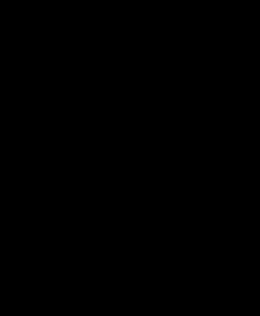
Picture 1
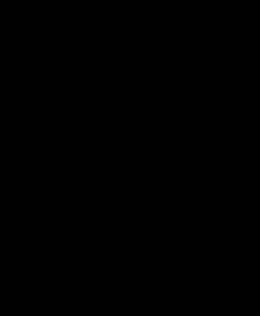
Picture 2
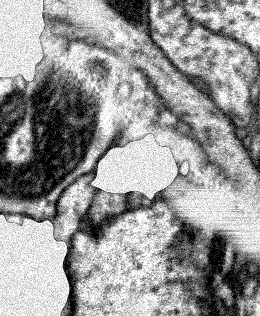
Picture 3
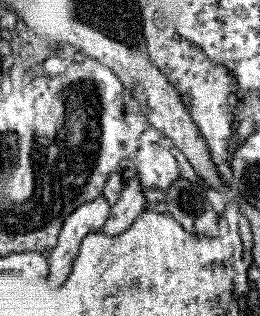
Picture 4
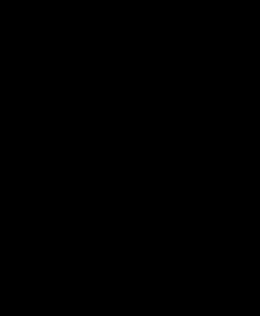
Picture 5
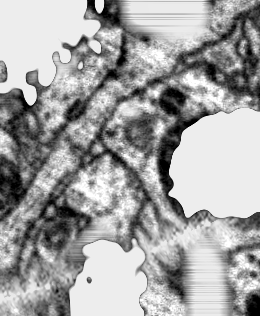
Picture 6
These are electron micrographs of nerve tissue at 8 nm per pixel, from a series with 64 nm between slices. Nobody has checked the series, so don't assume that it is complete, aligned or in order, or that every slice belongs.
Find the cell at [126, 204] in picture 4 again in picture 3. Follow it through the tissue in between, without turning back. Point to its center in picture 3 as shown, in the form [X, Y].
[110, 199]

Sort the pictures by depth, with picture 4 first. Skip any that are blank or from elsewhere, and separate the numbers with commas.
4, 3, 6

